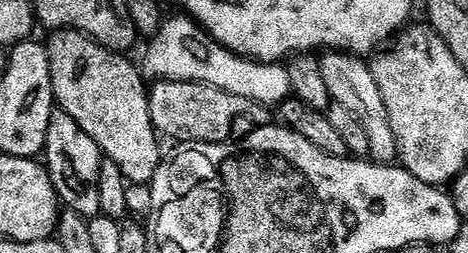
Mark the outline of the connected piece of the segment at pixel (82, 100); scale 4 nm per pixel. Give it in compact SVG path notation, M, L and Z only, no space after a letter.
M65 30L58 31L52 35L53 38L50 42L47 42L47 49L49 51L49 59L51 60L51 84L53 85L53 97L56 105L67 112L67 116L71 116L71 120L75 120L75 124L79 124L79 128L83 128L83 132L87 132L87 136L91 136L91 140L95 140L95 144L101 150L102 155L106 159L109 158L114 167L121 171L122 177L125 178L126 183L135 186L144 186L152 183L153 177L156 174L156 170L159 169L163 161L163 154L161 154L162 143L159 141L159 135L157 130L153 127L153 121L151 120L151 112L149 111L149 92L150 87L145 86L145 82L141 79L141 74L132 66L128 61L130 60L126 55L115 54L113 51L103 48L94 41L93 38L89 38L85 34L78 33L77 30Z

